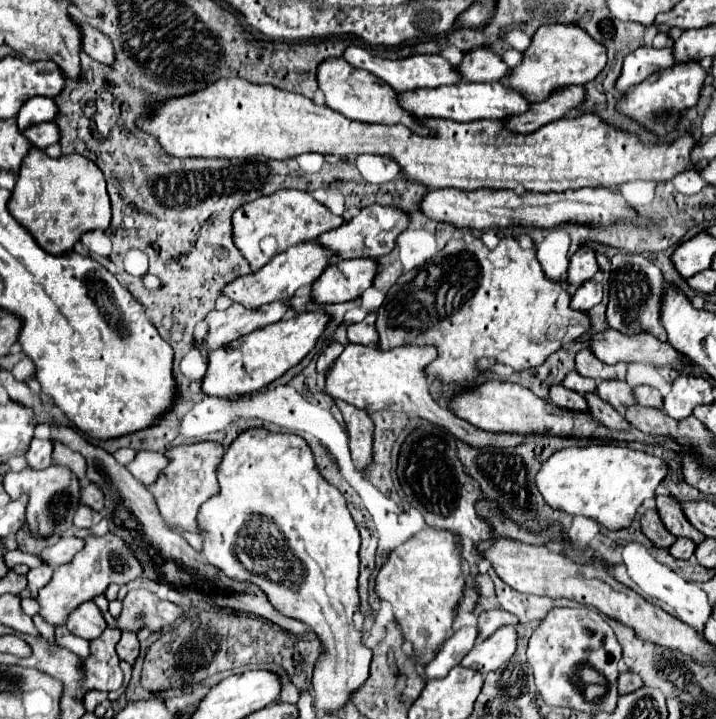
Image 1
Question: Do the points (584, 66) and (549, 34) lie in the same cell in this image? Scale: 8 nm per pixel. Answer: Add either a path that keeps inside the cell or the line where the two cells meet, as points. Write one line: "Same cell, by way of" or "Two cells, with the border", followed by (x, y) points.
Same cell, by way of (561, 52)

